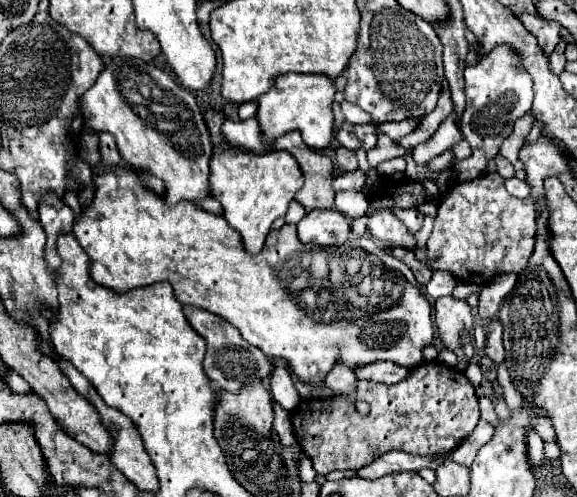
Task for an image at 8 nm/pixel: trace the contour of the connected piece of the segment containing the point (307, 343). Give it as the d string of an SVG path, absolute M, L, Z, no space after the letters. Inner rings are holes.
M112 168L106 174L98 174L94 176L96 180L96 196L94 202L84 208L84 214L80 220L74 222L74 236L80 242L80 246L88 252L88 256L92 258L92 270L90 276L92 280L96 280L100 286L106 286L118 294L126 294L128 290L134 288L144 288L144 286L152 286L154 282L170 282L170 286L174 288L174 296L182 302L182 304L190 304L190 306L198 306L204 308L224 320L228 320L232 326L236 326L242 334L242 338L252 344L258 346L268 358L282 358L288 362L290 372L304 384L310 386L320 386L324 382L324 378L328 376L328 372L332 370L332 366L336 362L346 364L348 368L360 368L360 366L368 366L370 362L380 362L380 360L390 360L394 364L412 368L412 366L420 366L424 362L422 358L422 350L426 346L432 346L436 340L436 330L432 324L432 314L430 314L430 302L428 298L398 270L386 266L386 264L372 264L370 260L366 260L364 256L358 254L368 254L364 250L358 248L348 248L348 246L340 246L340 248L320 248L314 250L310 246L304 246L298 236L296 236L296 226L294 224L284 224L280 230L272 230L268 234L268 240L262 248L260 254L252 256L244 250L242 246L242 238L236 230L232 230L232 226L222 218L222 216L214 216L198 206L192 206L190 202L180 202L180 206L164 206L164 202L160 202L160 196L154 194L152 190L148 190L146 186L142 186L142 182L138 180L138 176L132 170L126 168ZM302 290L308 290L308 302L298 302L294 296L298 296Z

